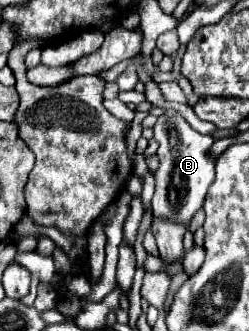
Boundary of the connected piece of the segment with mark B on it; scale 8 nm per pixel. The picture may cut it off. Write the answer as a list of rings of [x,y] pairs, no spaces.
[[[167,109],[153,127],[155,139],[159,141],[159,169],[155,173],[155,197],[153,217],[165,217],[189,227],[193,215],[203,207],[205,193],[215,179],[215,159],[209,155],[213,137],[197,133],[177,111]]]

